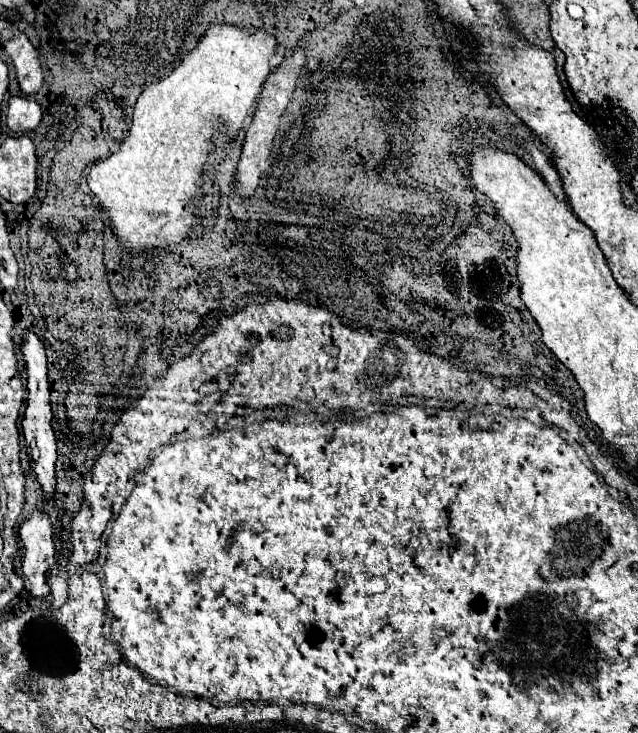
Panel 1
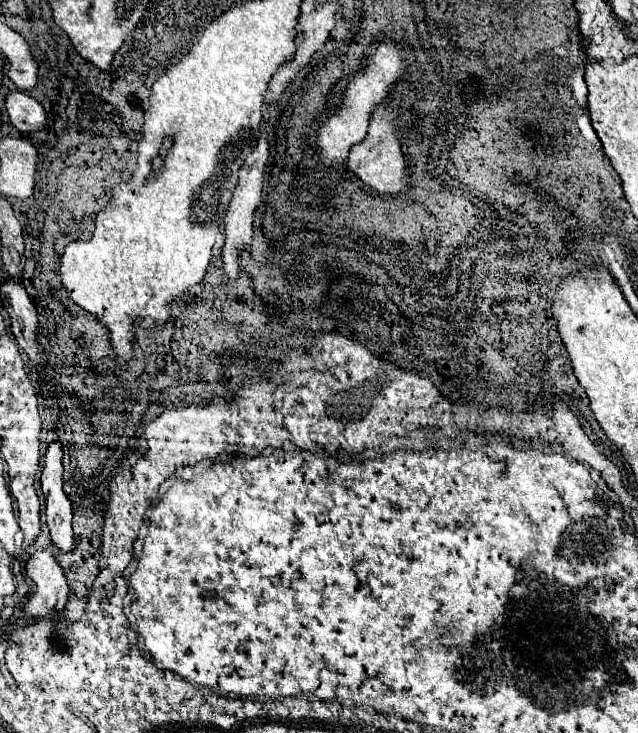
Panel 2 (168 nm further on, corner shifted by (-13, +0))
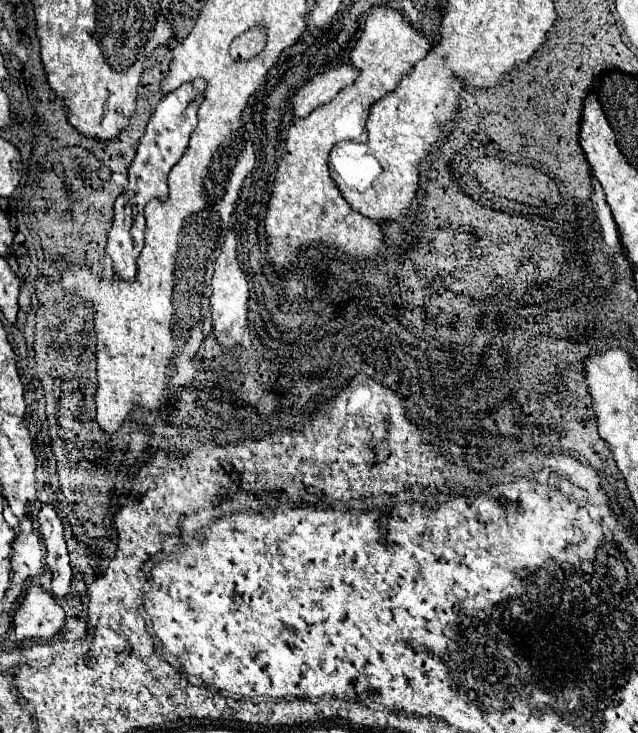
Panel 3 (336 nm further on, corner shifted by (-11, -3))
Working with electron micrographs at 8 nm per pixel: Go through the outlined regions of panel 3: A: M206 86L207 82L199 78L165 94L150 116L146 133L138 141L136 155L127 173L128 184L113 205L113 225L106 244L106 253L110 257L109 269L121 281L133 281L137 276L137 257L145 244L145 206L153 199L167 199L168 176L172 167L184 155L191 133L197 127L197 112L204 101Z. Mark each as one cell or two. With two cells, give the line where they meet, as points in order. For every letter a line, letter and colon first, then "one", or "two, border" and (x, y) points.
A: one

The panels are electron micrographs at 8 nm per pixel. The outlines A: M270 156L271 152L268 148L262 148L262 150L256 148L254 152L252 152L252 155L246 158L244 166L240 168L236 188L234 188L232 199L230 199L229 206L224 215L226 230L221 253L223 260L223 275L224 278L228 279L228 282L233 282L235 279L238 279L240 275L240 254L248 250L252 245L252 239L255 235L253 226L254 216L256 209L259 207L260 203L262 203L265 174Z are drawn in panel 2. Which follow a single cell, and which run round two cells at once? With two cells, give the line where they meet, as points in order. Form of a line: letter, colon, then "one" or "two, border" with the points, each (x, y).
A: one

